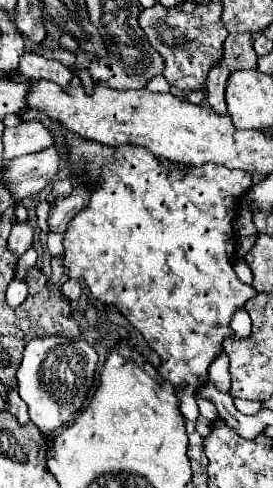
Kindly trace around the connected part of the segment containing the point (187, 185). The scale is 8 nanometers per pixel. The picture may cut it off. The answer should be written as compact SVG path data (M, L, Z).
M62 126L62 138L68 144L68 154L72 160L72 174L78 176L78 180L86 186L92 186L90 190L90 200L88 206L76 214L76 218L70 222L68 230L64 232L64 270L68 278L82 278L92 296L104 304L114 304L128 320L132 326L136 326L142 336L146 338L146 342L160 354L162 358L162 366L160 366L160 374L162 378L166 378L168 382L172 382L176 388L184 382L188 384L186 388L182 388L178 392L180 396L180 412L184 414L184 418L188 418L190 422L196 422L198 418L198 410L196 410L196 398L194 392L198 386L202 386L208 380L208 366L210 362L216 358L216 354L222 352L222 342L226 336L234 336L234 330L230 328L230 320L232 314L242 308L252 296L254 296L254 288L246 286L238 280L234 268L232 268L232 256L234 256L234 242L236 242L236 234L232 228L232 218L238 212L240 206L240 198L250 190L252 186L252 176L242 172L242 170L230 170L226 166L218 166L218 164L204 164L204 166L190 166L188 170L178 170L178 168L166 168L158 162L158 158L154 154L150 154L150 150L142 148L142 146L104 146L98 142L90 142L80 138L78 134L70 132L68 128Z

